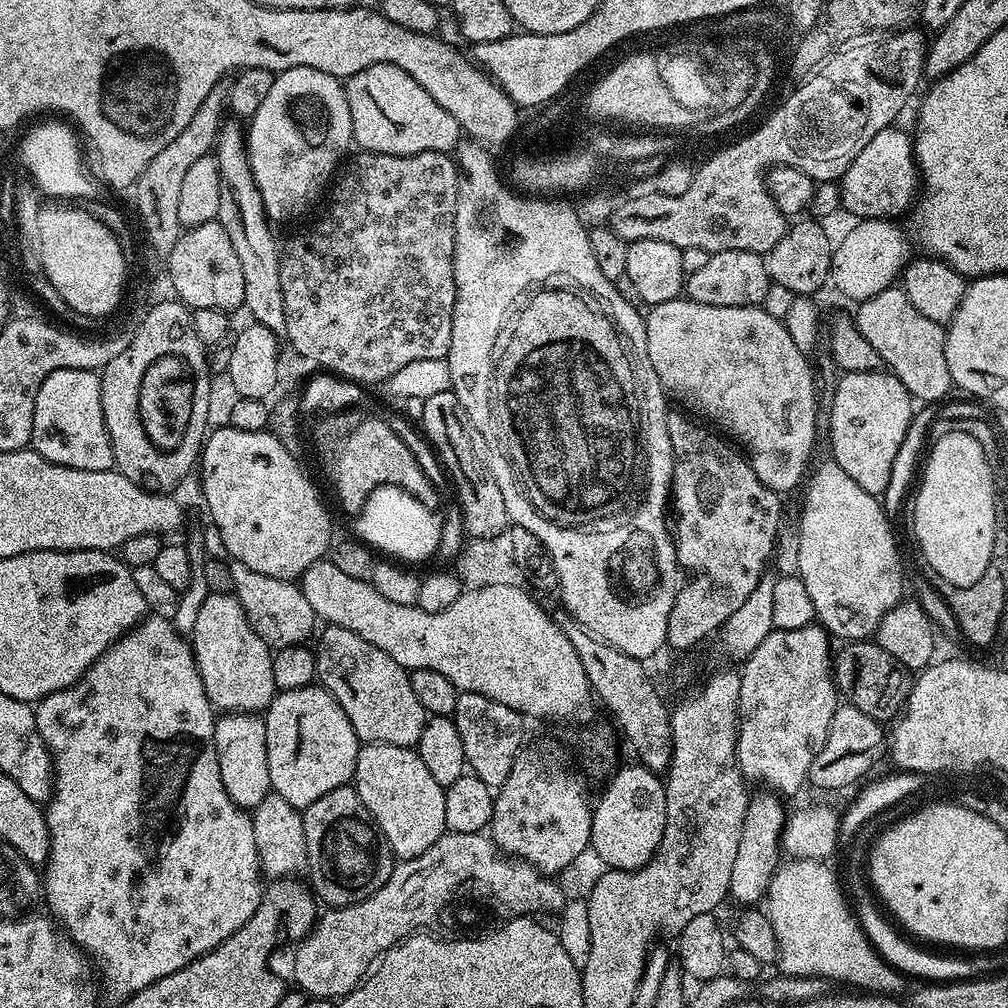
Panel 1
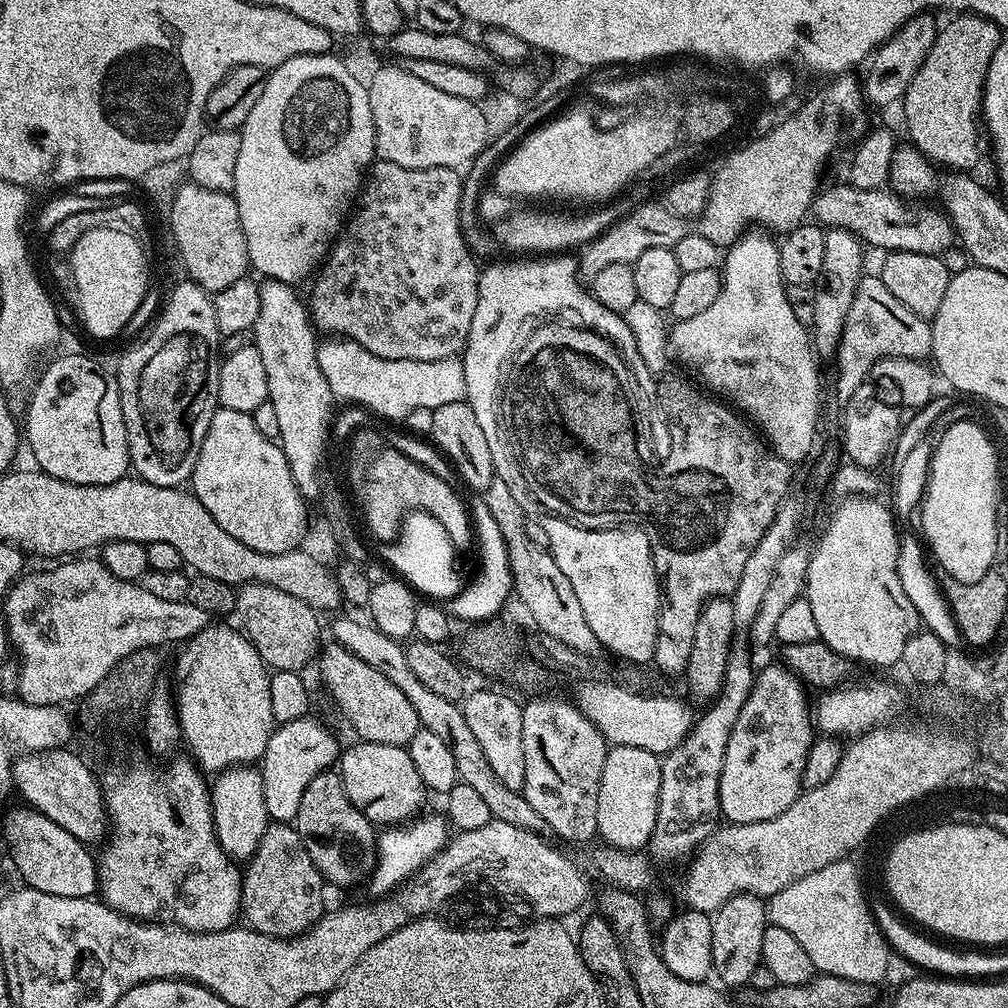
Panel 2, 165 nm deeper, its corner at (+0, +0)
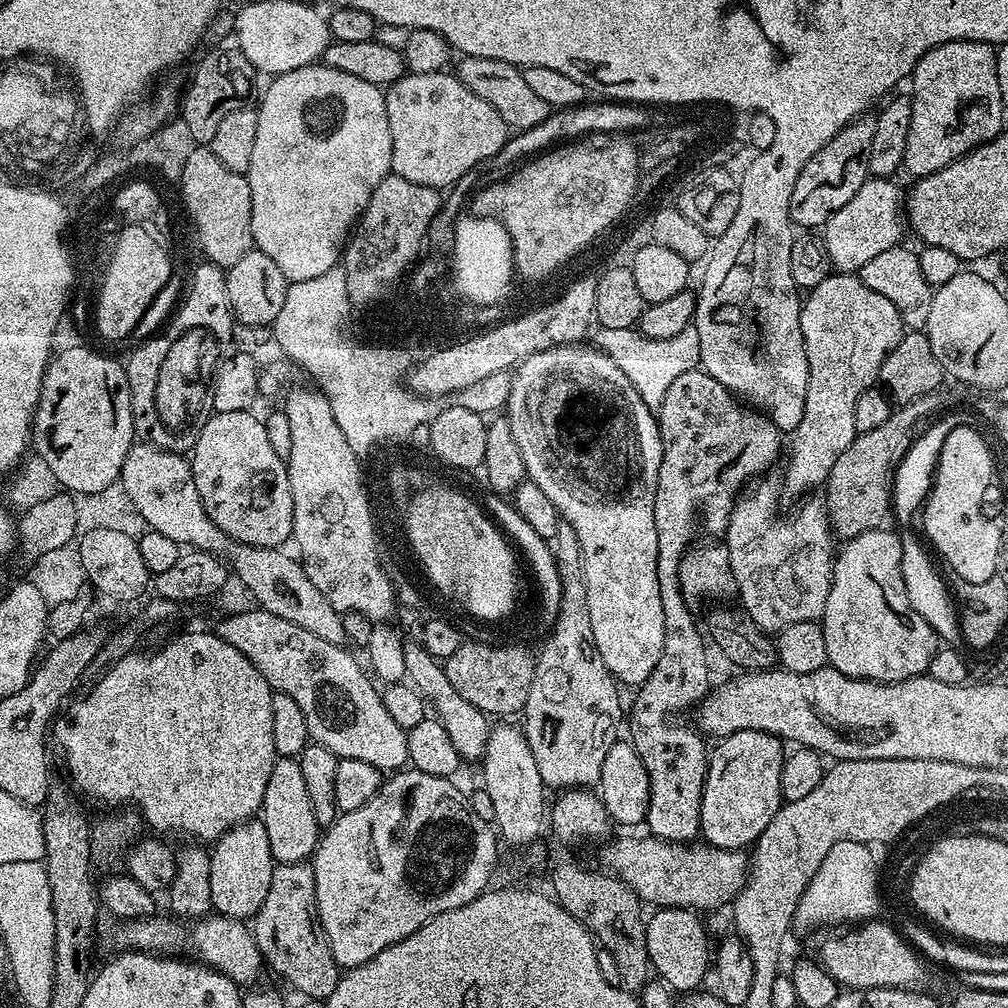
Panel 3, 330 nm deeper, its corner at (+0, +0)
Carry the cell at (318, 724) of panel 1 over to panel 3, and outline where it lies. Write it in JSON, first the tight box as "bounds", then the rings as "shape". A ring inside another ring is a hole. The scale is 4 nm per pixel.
{"bounds":[258,759,322,864],"shape":[[[277,759],[276,765],[270,770],[264,807],[260,809],[258,816],[266,826],[266,838],[270,838],[270,854],[276,864],[298,864],[307,861],[315,853],[322,835],[322,826],[314,818],[310,793],[302,779],[299,759]]]}

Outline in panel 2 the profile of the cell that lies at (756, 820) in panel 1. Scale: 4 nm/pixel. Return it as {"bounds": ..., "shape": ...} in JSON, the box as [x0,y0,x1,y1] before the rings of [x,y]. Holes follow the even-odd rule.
{"bounds":[710,892,770,989],"shape":[[[743,892],[730,898],[717,912],[711,913],[711,918],[710,950],[715,979],[720,979],[725,989],[750,985],[750,974],[754,974],[762,963],[762,934],[766,934],[770,923],[765,901],[750,892]]]}

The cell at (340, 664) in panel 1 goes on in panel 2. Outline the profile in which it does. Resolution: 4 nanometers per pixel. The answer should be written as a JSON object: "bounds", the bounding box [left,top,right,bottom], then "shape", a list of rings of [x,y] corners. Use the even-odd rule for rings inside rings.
{"bounds":[318,641,420,747],"shape":[[[336,641],[328,644],[321,649],[318,658],[320,672],[331,696],[359,735],[357,737],[361,741],[374,741],[380,745],[407,747],[410,738],[420,728],[413,703],[407,701],[406,694],[394,682],[356,654]]]}

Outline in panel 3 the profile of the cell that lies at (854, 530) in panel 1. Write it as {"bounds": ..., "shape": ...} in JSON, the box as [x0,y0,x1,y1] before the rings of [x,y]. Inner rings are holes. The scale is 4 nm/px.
{"bounds":[822,527,938,684],"shape":[[[887,527],[875,528],[869,532],[863,532],[855,536],[853,540],[847,541],[843,545],[844,549],[839,549],[832,565],[832,585],[830,586],[830,598],[826,598],[826,610],[822,617],[824,633],[826,634],[826,654],[828,664],[836,668],[842,674],[852,676],[856,680],[878,680],[882,684],[893,684],[895,680],[910,680],[912,676],[923,676],[930,666],[930,658],[934,658],[938,647],[936,632],[931,628],[930,623],[922,618],[918,611],[914,610],[913,603],[910,602],[909,595],[906,594],[906,585],[902,578],[902,550],[901,537],[888,532]]]}

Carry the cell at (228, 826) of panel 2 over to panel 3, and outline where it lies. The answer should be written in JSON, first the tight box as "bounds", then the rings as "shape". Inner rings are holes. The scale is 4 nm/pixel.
{"bounds":[210,818,274,921],"shape":[[[253,818],[243,824],[235,824],[230,831],[222,833],[220,839],[211,845],[210,851],[210,898],[213,909],[231,920],[247,921],[255,917],[262,902],[266,902],[274,867],[264,821]]]}

